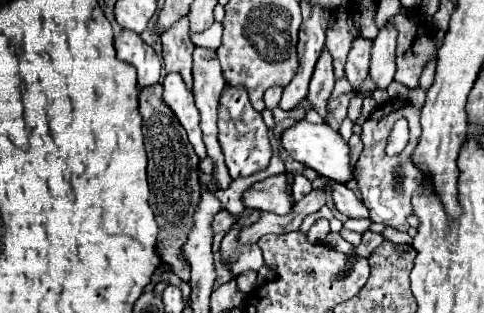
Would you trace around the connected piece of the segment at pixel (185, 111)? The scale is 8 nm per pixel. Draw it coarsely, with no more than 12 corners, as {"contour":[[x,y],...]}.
{"contour":[[179,73],[163,79],[163,99],[203,159],[205,145],[193,93]]}

